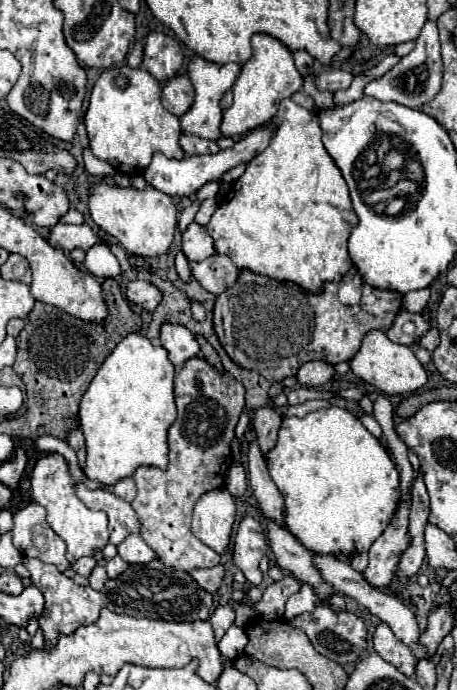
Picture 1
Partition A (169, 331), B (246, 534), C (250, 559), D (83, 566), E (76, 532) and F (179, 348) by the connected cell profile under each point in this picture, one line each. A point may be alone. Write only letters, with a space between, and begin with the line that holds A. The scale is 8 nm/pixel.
A F
B C
D
E

